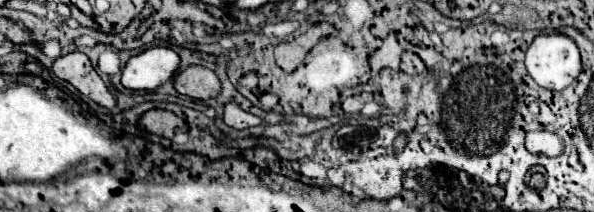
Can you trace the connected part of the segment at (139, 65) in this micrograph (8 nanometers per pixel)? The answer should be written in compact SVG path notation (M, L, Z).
M150 47L130 57L122 71L122 85L134 91L152 91L174 77L180 57L170 47Z

